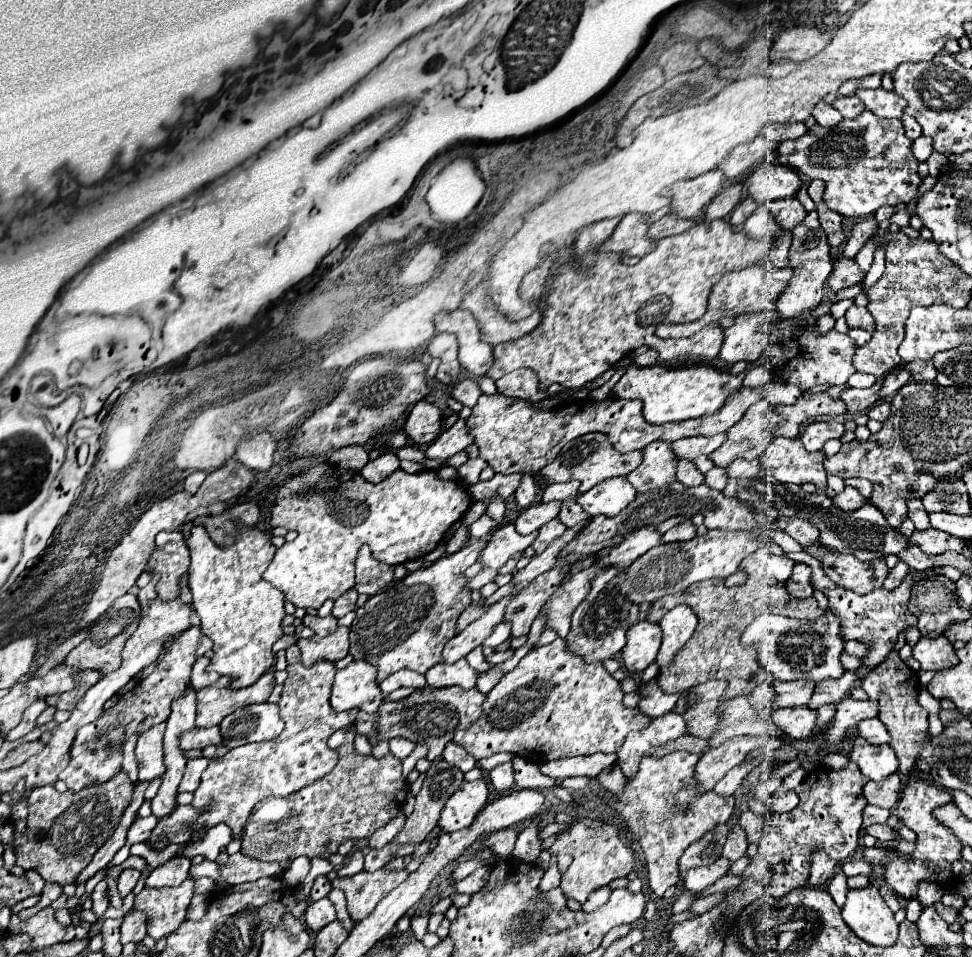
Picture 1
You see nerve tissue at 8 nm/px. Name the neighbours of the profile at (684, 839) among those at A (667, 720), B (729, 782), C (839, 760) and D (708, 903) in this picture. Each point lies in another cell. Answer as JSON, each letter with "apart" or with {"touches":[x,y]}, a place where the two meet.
{"A":{"touches":[638,767]},"B":{"touches":[720,795]},"C":"apart","D":"apart"}

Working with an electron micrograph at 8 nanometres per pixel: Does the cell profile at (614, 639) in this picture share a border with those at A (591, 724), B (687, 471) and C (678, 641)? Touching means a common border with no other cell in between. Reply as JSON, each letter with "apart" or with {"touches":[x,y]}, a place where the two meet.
{"A":{"touches":[579,654]},"B":"apart","C":"apart"}

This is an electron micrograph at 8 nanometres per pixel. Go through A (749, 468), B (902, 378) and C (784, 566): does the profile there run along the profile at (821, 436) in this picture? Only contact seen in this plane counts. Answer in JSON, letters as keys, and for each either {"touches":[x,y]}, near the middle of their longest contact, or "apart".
{"A":"apart","B":"apart","C":"apart"}

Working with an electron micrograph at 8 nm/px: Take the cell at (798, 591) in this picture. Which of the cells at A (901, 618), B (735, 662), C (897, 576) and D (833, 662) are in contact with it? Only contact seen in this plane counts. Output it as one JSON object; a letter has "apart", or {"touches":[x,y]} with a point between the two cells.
{"A":{"touches":[810,572]},"B":{"touches":[789,593]},"C":"apart","D":"apart"}

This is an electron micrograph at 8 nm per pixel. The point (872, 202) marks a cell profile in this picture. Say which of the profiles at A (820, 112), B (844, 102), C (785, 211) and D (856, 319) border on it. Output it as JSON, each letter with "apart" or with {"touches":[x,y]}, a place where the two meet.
{"A":{"touches":[829,127]},"B":{"touches":[854,117]},"C":"apart","D":"apart"}

